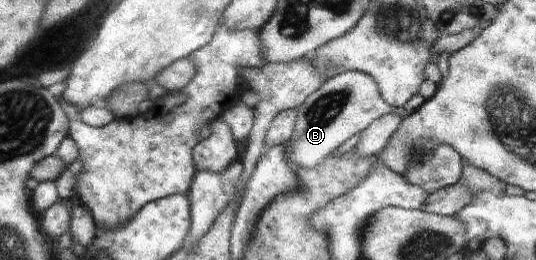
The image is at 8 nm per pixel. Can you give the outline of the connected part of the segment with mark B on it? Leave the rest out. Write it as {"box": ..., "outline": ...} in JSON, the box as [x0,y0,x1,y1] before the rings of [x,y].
{"box":[283,70,390,173],"outline":[[[352,70],[328,78],[314,93],[309,94],[298,109],[291,139],[283,145],[288,165],[295,165],[294,173],[300,168],[318,165],[344,141],[390,111],[380,95],[376,80],[369,73]]]}

